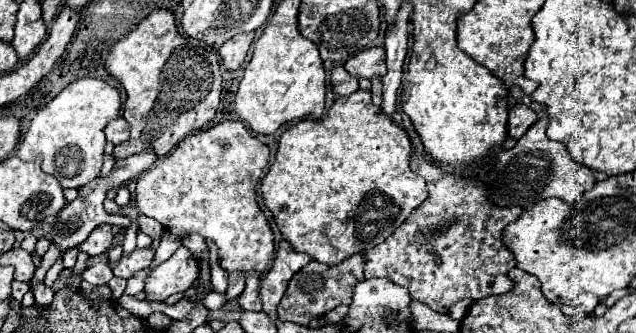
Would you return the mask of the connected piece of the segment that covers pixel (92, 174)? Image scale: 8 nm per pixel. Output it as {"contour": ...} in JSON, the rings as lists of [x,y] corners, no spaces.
{"contour":[[[80,79],[70,83],[62,93],[58,93],[46,107],[42,107],[22,143],[16,149],[16,155],[22,161],[32,161],[42,157],[42,171],[58,179],[62,187],[82,187],[98,177],[104,155],[104,127],[108,121],[120,113],[120,93],[102,79]]]}

